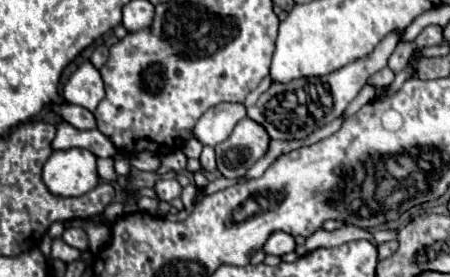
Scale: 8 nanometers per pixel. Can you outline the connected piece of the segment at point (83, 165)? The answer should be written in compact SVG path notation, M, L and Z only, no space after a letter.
M87 149L53 151L43 165L43 181L53 195L79 197L99 183L97 157Z

